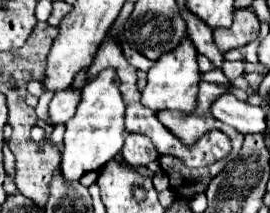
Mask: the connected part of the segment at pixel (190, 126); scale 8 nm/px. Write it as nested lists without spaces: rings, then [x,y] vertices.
[[[202,81],[198,99],[196,99],[196,109],[192,113],[164,109],[164,111],[158,111],[156,117],[160,119],[160,123],[164,127],[168,127],[174,135],[178,135],[182,139],[182,143],[192,145],[196,141],[196,137],[200,137],[202,133],[206,133],[210,129],[228,131],[228,125],[224,125],[222,121],[218,121],[210,115],[210,103],[222,93],[226,93],[224,87]]]

